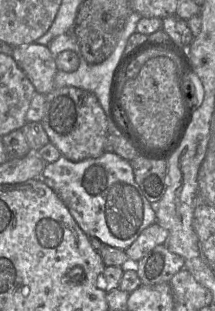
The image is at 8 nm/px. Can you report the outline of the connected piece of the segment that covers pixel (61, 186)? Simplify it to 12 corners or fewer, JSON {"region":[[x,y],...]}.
{"region":[[115,152],[40,178],[89,237],[126,250],[156,207]]}

